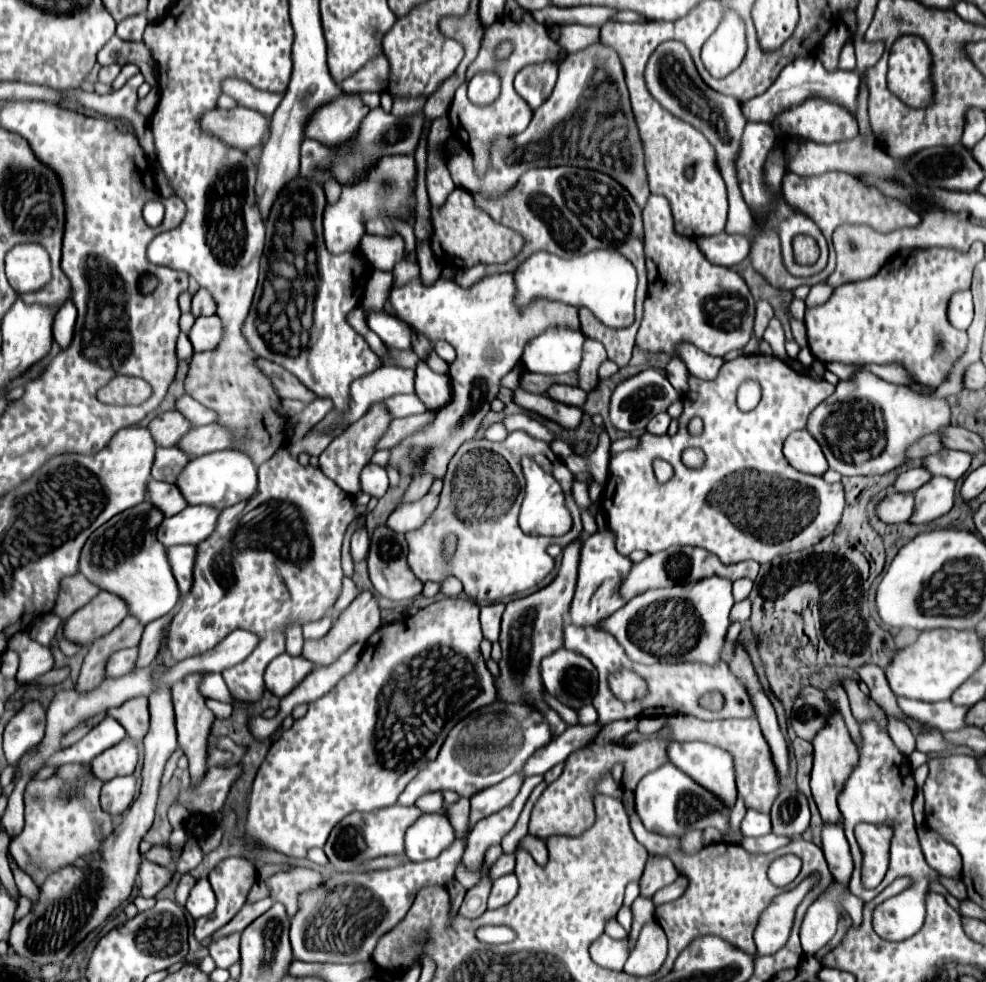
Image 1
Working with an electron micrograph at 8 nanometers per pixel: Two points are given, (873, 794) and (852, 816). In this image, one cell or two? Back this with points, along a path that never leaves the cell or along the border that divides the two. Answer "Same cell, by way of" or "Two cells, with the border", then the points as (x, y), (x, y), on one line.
Same cell, by way of (859, 805)

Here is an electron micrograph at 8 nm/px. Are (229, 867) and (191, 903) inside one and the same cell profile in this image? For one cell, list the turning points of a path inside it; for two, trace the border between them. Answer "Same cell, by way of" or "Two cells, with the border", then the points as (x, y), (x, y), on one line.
Two cells, with the border (196, 919), (208, 916), (208, 914), (211, 914), (214, 911), (214, 908), (216, 908), (216, 897), (208, 878)

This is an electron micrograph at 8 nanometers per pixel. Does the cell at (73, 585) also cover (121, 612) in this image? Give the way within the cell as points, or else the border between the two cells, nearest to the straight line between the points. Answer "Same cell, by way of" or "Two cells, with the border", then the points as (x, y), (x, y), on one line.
Two cells, with the border (63, 621), (71, 618), (72, 614), (76, 613), (76, 610), (88, 605), (88, 602), (91, 602), (92, 598), (95, 598), (96, 594), (101, 591)

